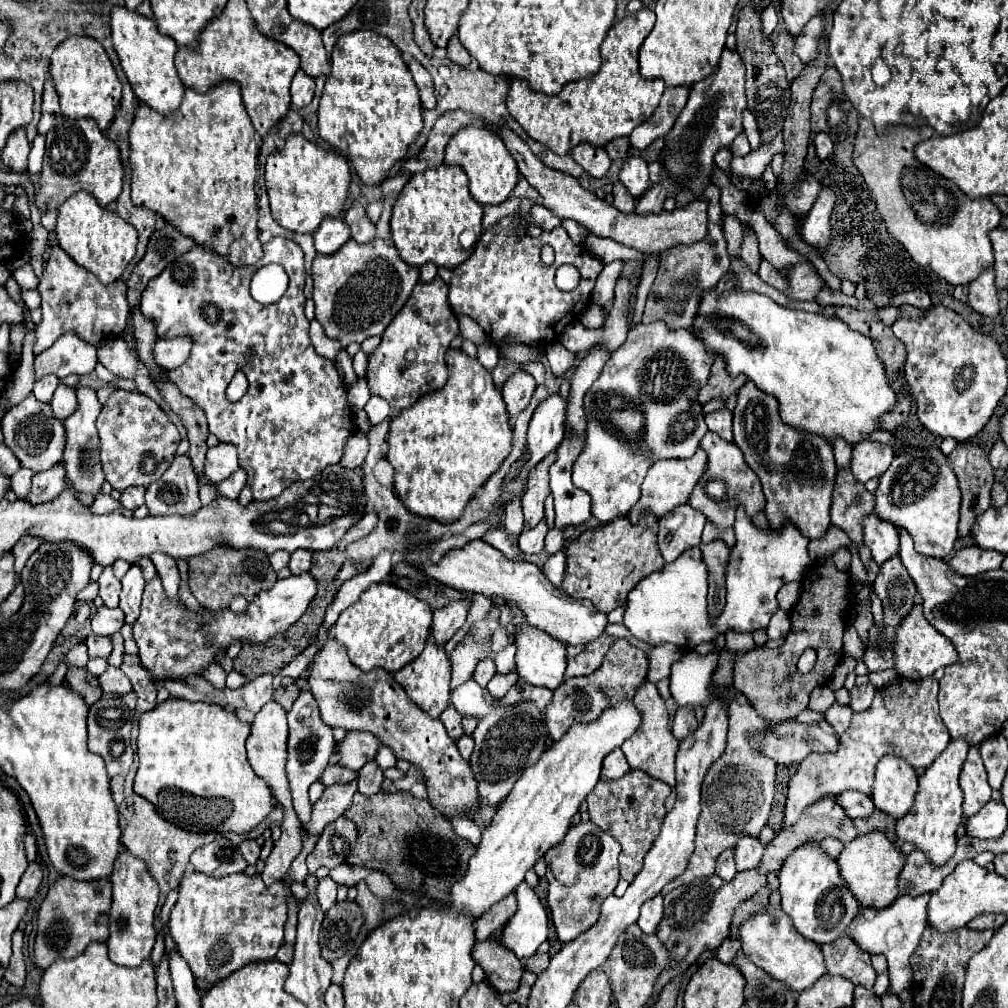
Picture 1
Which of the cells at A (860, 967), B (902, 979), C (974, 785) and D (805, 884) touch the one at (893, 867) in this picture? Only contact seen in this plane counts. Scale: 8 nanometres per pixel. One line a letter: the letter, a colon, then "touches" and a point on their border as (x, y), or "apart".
A: apart
B: touches (881, 907)
C: apart
D: touches (847, 884)

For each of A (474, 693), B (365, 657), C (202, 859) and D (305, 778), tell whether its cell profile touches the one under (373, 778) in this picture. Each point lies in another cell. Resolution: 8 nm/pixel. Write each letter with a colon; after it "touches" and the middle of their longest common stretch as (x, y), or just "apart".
A: apart
B: apart
C: apart
D: apart

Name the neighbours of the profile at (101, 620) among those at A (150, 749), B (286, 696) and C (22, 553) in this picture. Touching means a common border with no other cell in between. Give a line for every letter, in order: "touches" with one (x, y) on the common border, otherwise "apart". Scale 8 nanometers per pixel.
A: apart
B: apart
C: apart

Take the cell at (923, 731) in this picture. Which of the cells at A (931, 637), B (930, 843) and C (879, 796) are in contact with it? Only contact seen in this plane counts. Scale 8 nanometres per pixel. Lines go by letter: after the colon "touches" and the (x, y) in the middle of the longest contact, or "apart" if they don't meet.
A: touches (916, 679)
B: touches (938, 754)
C: touches (882, 757)

